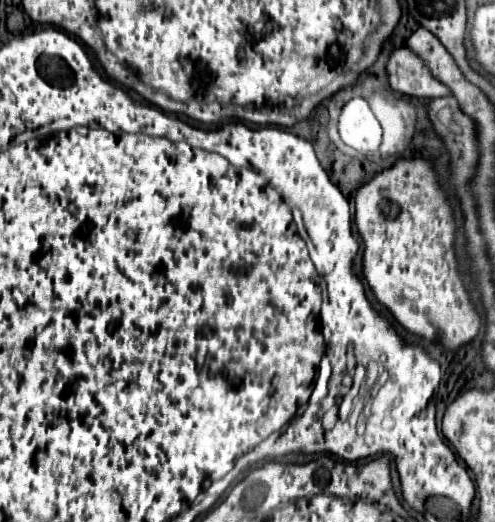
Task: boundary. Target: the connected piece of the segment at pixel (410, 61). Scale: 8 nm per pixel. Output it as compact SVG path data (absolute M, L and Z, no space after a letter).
M406 46L392 52L388 62L388 78L390 86L402 94L422 98L450 96L450 88L432 76L426 62Z

